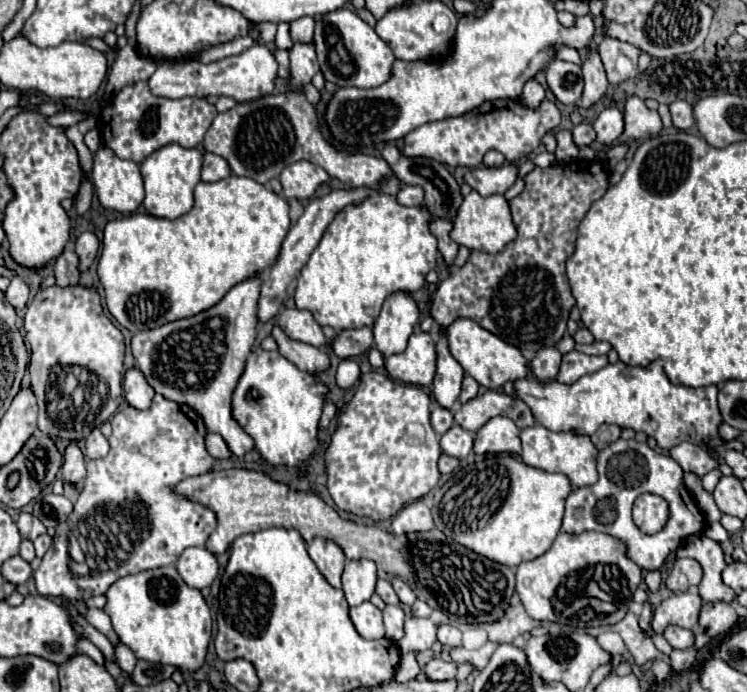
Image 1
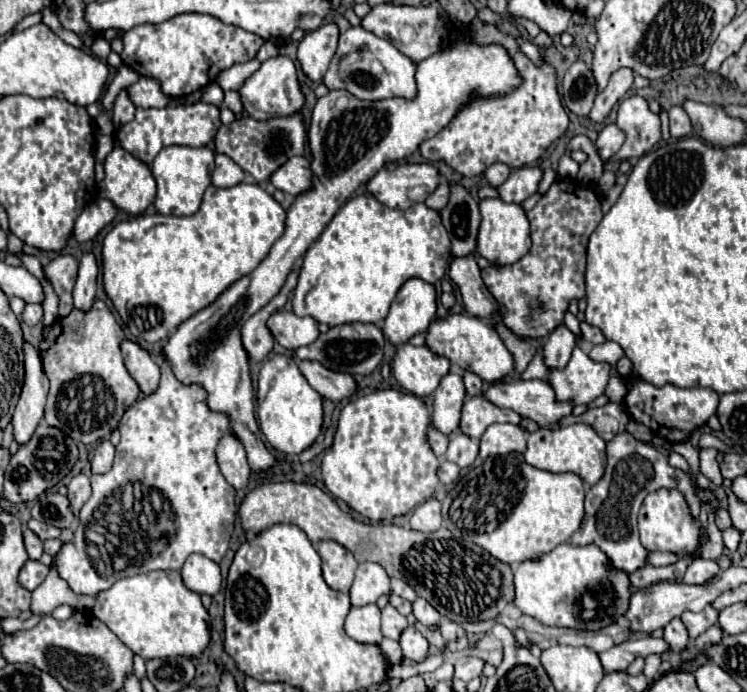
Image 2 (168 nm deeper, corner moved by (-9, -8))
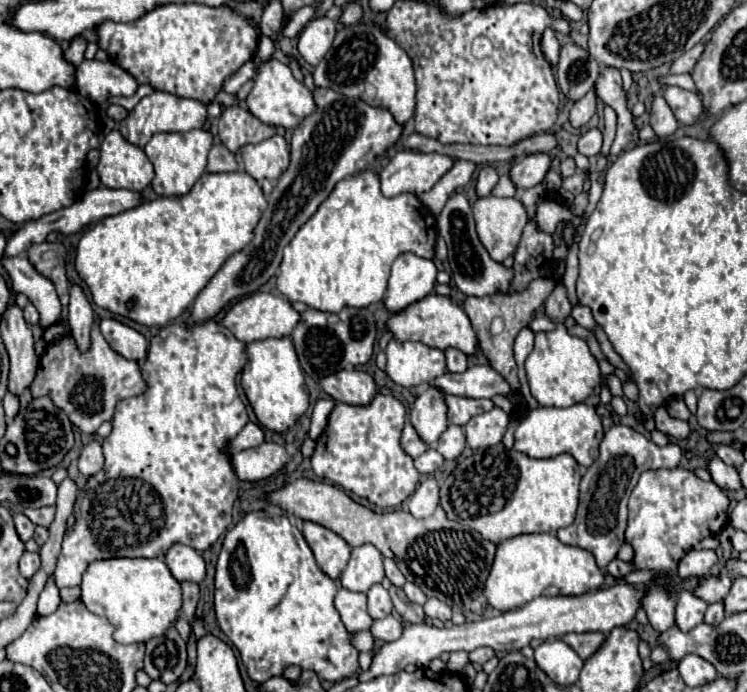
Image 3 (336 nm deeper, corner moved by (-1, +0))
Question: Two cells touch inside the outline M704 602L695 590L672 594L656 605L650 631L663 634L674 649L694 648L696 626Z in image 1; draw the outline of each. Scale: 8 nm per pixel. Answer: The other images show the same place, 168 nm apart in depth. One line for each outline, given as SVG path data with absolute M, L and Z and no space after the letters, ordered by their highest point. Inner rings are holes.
M695 590L670 595L656 605L650 631L660 635L668 626L696 629L703 604Z
M668 626L663 635L672 648L689 650L695 647L694 639L696 632L696 629L691 630L678 626Z

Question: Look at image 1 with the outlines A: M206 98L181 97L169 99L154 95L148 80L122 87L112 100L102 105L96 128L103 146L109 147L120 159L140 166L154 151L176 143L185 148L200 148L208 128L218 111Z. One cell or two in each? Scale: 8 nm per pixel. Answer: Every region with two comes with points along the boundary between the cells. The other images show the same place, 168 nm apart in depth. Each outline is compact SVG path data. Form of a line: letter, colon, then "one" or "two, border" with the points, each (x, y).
A: one

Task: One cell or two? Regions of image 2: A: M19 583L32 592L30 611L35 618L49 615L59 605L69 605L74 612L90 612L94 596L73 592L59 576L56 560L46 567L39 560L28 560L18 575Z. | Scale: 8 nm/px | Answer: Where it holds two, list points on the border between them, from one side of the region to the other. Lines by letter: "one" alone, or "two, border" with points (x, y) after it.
A: two, border (48, 567), (47, 574), (32, 592)

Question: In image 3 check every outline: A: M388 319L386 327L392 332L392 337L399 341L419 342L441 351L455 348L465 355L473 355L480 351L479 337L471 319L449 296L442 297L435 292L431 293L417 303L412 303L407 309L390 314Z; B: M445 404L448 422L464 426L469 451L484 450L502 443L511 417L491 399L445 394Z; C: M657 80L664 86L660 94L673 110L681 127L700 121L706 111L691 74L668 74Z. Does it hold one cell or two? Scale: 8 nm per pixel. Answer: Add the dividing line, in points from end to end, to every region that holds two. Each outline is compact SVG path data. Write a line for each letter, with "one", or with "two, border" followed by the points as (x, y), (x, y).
A: one
B: two, border (496, 406), (491, 410), (477, 414), (464, 426)
C: two, border (664, 86), (678, 85), (698, 94)

